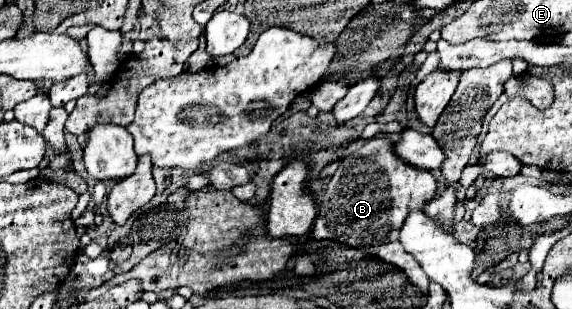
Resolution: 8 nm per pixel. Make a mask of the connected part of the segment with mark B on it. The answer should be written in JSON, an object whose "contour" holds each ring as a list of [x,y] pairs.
{"contour":[[[374,137],[366,141],[354,155],[340,161],[340,167],[320,197],[312,235],[314,239],[334,239],[344,245],[358,247],[368,255],[392,263],[406,271],[410,283],[420,287],[422,293],[428,293],[426,273],[422,271],[420,263],[398,243],[398,227],[410,211],[422,209],[424,203],[434,195],[436,181],[430,171],[404,163],[394,151],[394,141],[386,137]]]}

